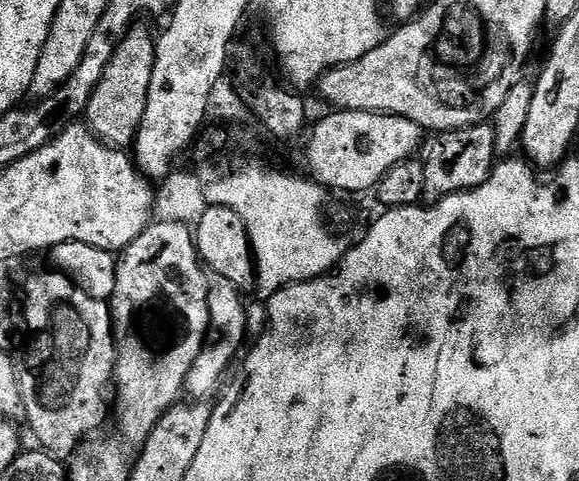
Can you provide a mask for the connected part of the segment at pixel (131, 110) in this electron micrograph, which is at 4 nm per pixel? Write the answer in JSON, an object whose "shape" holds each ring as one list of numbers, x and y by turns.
{"shape":[[141,23,134,24,114,47,103,79,99,79,95,91,89,96,83,114,90,131,104,145,125,151,136,142,139,123,143,123,143,111,147,111,147,91,151,91,156,50,154,34,149,34]]}

